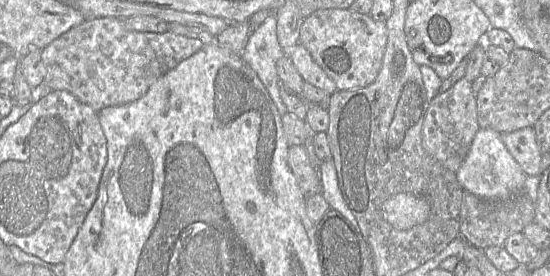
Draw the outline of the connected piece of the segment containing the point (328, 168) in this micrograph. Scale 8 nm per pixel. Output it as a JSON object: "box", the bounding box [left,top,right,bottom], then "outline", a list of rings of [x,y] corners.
{"box":[320,159,357,226],"outline":[[[332,159],[324,160],[320,165],[320,178],[322,194],[331,209],[335,209],[346,217],[354,226],[357,220],[351,209],[346,204],[338,184],[338,176]]]}

